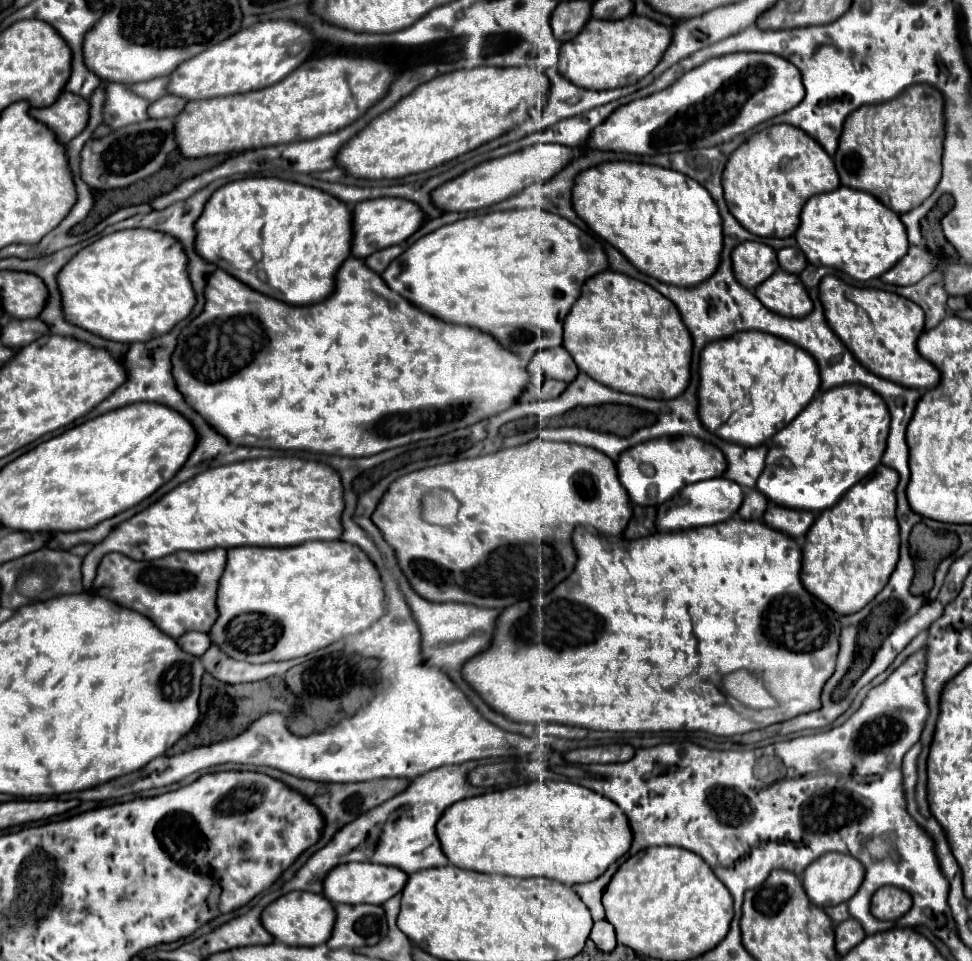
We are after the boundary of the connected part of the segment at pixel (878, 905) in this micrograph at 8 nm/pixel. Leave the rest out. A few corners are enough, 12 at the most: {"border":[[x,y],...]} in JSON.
{"border":[[884,886],[872,896],[878,920],[898,920],[910,910],[908,892]]}

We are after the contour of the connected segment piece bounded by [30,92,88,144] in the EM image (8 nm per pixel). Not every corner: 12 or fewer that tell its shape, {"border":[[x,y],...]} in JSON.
{"border":[[62,92],[30,116],[66,144],[88,122],[88,100]]}

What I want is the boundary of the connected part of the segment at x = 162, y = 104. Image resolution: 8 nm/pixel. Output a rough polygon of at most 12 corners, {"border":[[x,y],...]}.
{"border":[[162,96],[148,106],[148,118],[174,118],[188,100]]}

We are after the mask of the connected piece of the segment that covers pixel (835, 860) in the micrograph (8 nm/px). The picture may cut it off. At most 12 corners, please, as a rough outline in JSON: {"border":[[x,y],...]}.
{"border":[[824,854],[802,872],[818,908],[848,902],[864,880],[848,854]]}

